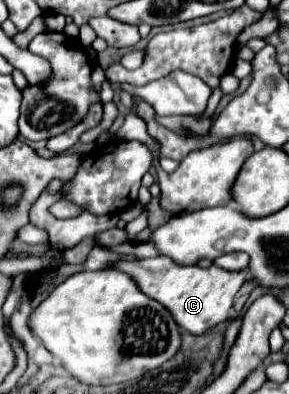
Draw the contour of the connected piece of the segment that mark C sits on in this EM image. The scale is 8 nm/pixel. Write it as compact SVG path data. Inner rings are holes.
M167 257L141 259L141 261L119 259L117 263L111 263L111 269L127 273L147 297L165 305L165 309L173 315L175 323L191 335L201 335L209 327L215 327L217 323L227 321L229 311L233 307L233 299L235 299L239 287L247 279L245 271L225 271L215 265L211 265L211 267L197 267L197 265L181 267L181 265L175 265Z

